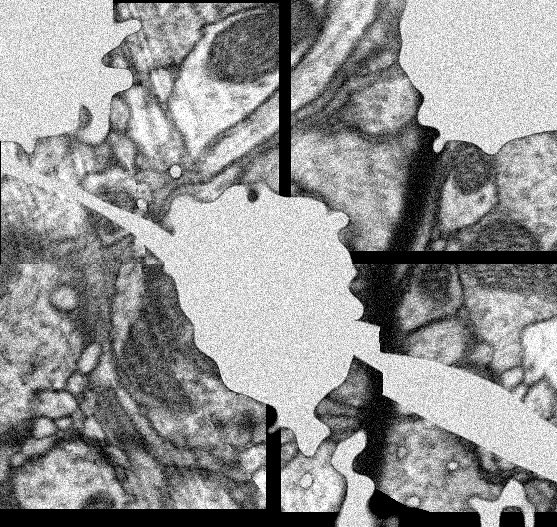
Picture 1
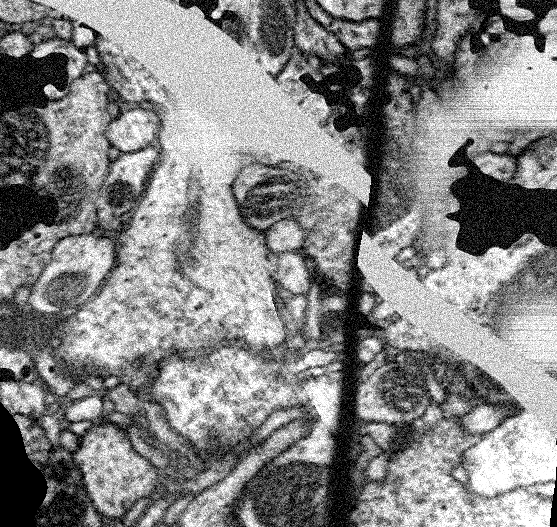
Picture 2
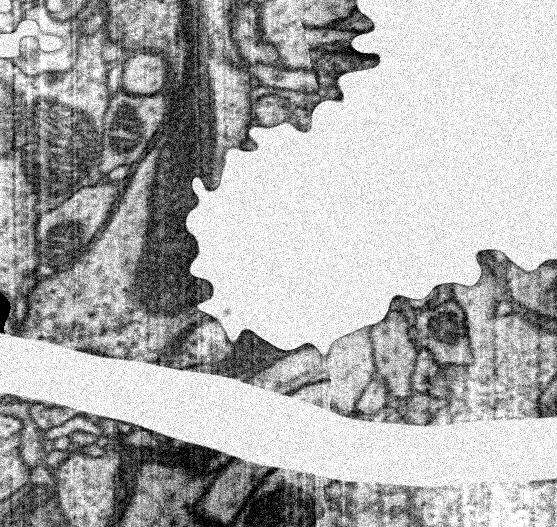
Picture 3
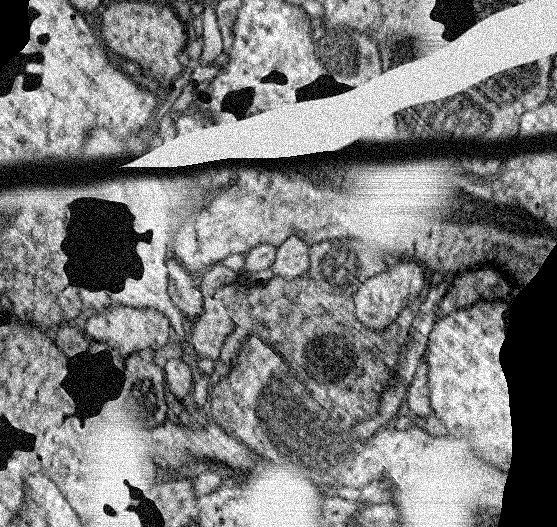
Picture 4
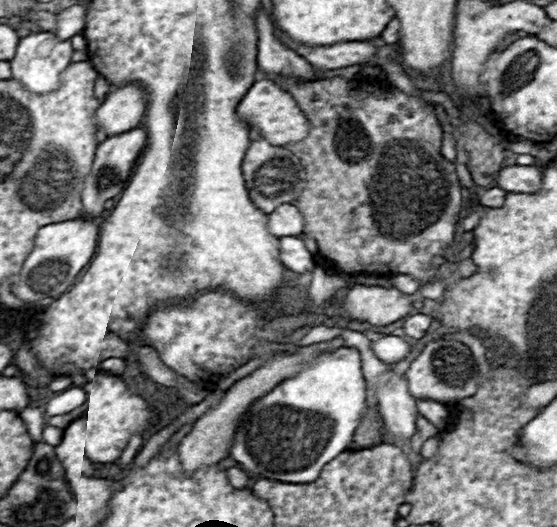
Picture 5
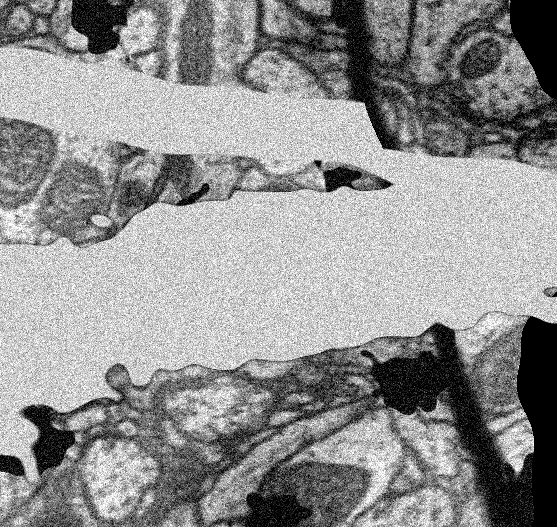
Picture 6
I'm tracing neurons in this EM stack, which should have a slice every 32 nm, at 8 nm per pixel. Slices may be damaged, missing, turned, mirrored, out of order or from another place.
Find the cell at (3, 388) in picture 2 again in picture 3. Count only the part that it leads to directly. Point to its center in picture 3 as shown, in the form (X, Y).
(1, 426)

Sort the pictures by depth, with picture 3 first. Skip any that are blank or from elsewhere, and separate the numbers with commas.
3, 4, 1, 6, 5, 2

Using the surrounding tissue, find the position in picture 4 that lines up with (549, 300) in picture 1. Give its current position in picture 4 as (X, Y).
(504, 114)

